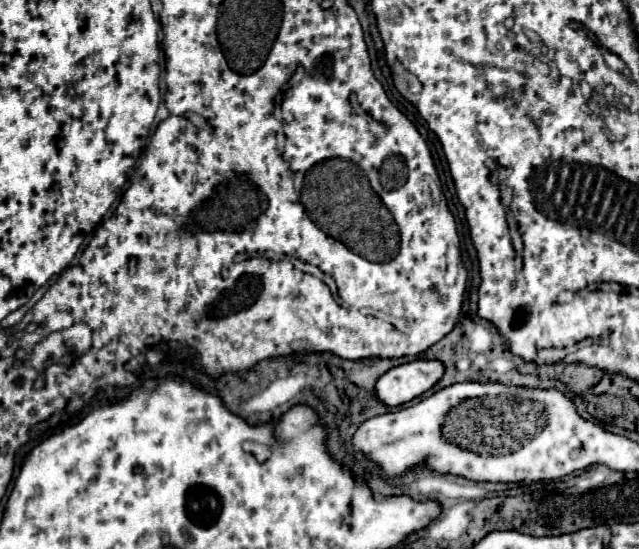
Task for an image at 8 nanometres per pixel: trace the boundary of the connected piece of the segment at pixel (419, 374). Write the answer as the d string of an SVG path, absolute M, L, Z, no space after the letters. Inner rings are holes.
M416 359L412 363L398 365L384 373L376 383L376 393L380 401L386 403L388 407L398 407L434 387L442 379L442 375L444 375L442 361Z

